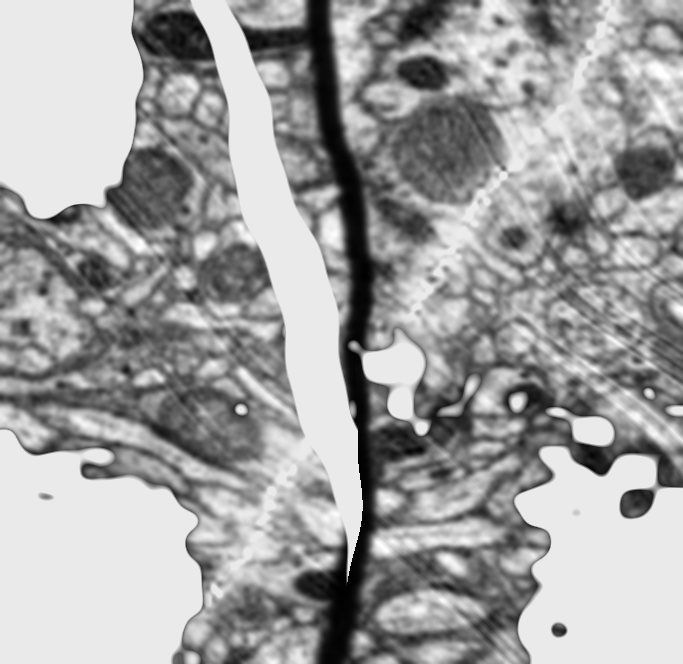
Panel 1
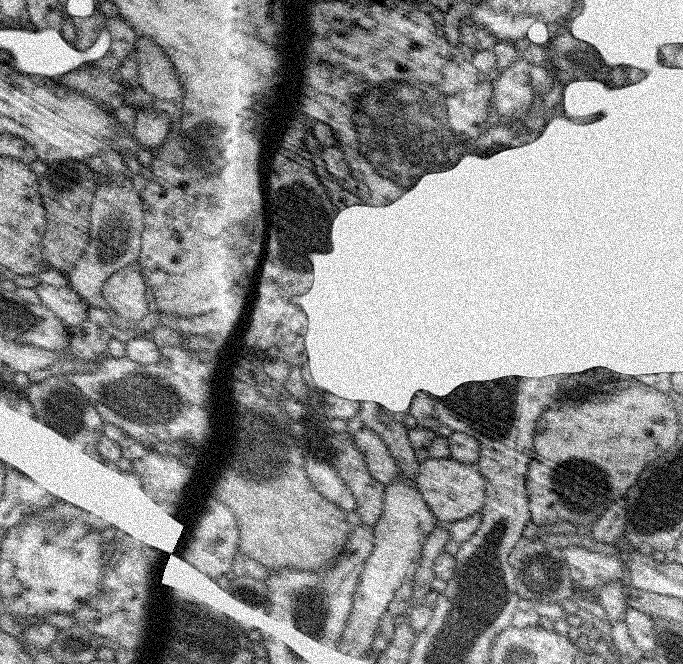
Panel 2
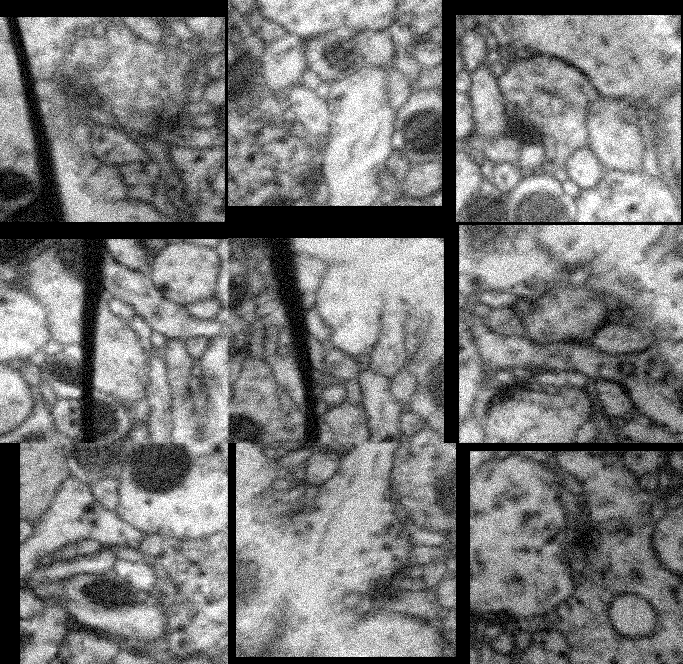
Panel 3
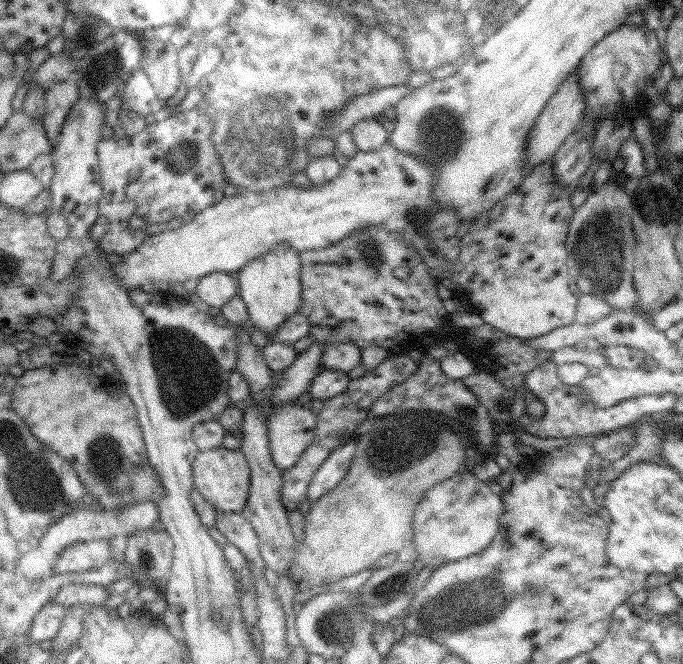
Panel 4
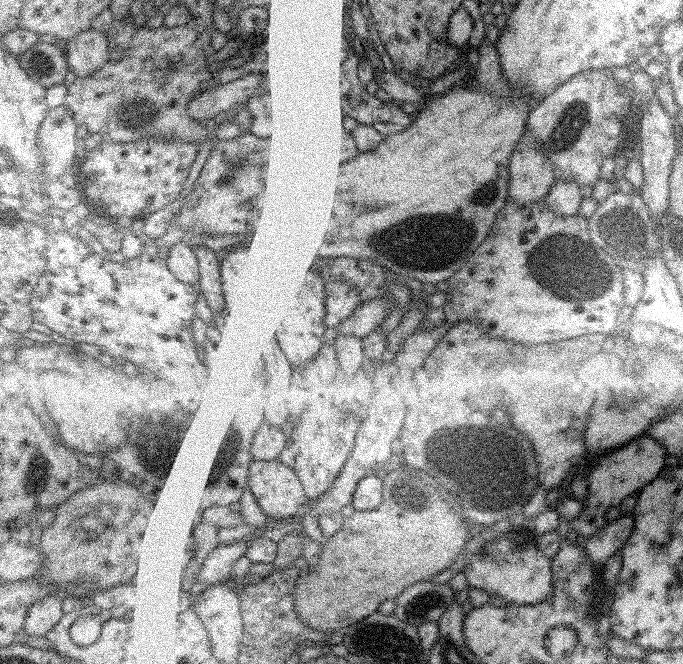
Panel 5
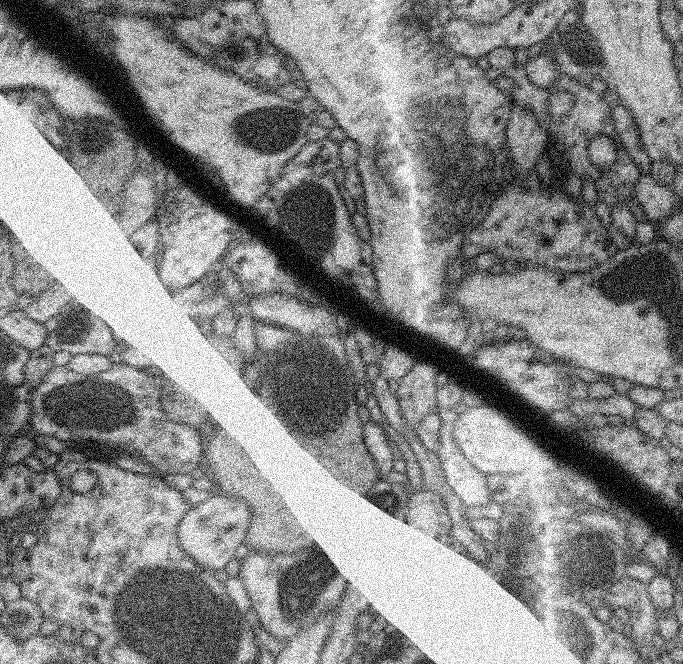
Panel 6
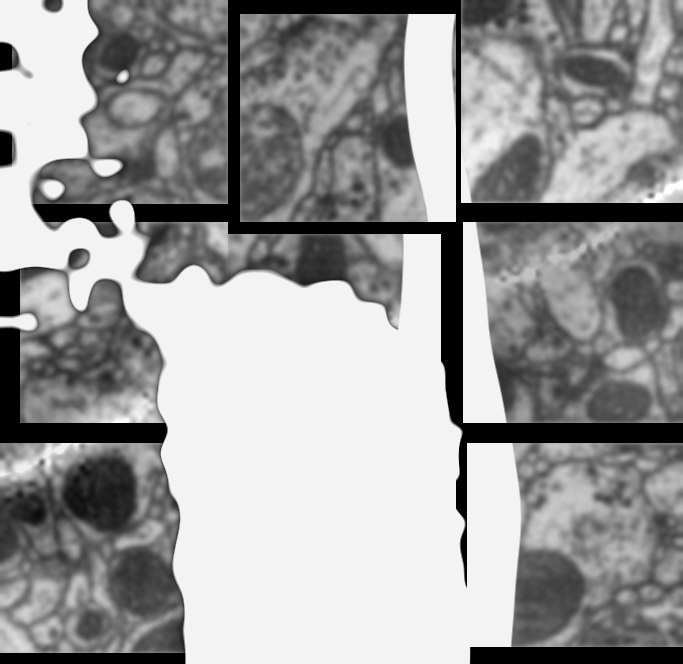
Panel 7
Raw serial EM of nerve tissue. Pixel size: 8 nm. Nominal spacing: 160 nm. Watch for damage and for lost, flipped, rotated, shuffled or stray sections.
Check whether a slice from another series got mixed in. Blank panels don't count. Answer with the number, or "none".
1

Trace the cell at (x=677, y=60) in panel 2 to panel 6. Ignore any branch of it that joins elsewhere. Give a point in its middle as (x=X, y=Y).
(x=676, y=29)

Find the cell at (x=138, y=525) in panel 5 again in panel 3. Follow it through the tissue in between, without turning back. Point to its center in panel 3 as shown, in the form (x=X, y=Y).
(x=563, y=314)

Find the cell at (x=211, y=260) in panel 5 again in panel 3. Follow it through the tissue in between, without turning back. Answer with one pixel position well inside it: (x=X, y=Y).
(x=388, y=356)

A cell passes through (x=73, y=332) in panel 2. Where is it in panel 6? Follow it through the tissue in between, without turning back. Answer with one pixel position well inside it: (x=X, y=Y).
(x=37, y=366)

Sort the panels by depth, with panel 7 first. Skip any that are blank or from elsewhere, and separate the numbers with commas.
7, 6, 2, 4, 3, 5

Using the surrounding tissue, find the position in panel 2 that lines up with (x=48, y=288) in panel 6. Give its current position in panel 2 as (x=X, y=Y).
(x=92, y=254)

